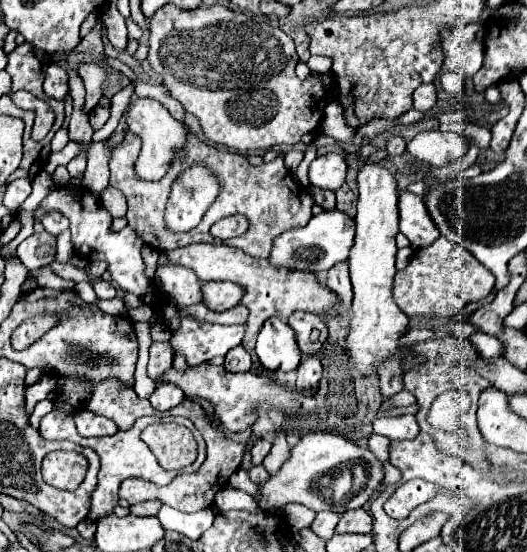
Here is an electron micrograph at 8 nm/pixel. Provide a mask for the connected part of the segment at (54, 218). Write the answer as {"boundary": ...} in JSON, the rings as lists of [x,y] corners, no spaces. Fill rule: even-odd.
{"boundary":[[[47,211],[39,217],[39,223],[43,225],[43,229],[47,233],[53,233],[53,235],[59,235],[61,231],[65,231],[69,227],[67,223],[67,217],[63,217],[63,213],[59,211]]]}

